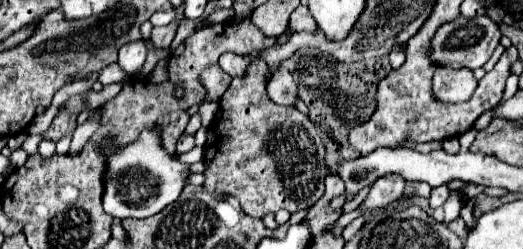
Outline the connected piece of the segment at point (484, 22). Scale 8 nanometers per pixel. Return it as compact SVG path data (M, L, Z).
M459 16L453 22L443 24L435 32L431 40L431 48L429 48L429 60L433 66L441 66L441 68L443 64L451 64L451 68L477 70L491 58L493 50L499 44L499 38L501 38L501 30L489 16L477 16L477 18Z

